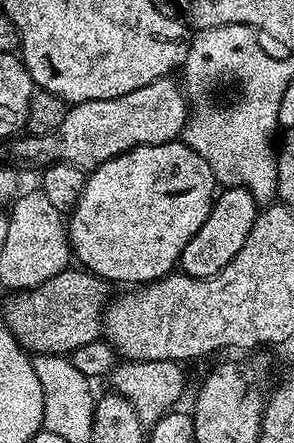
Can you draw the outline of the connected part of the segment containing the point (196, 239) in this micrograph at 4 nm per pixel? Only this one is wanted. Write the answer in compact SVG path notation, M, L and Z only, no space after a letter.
M224 188L216 196L215 204L211 206L209 219L201 223L201 231L185 243L185 251L179 256L182 272L188 277L212 277L217 275L245 247L245 239L249 239L249 231L253 231L255 216L259 214L260 206L255 204L255 195L250 189Z

